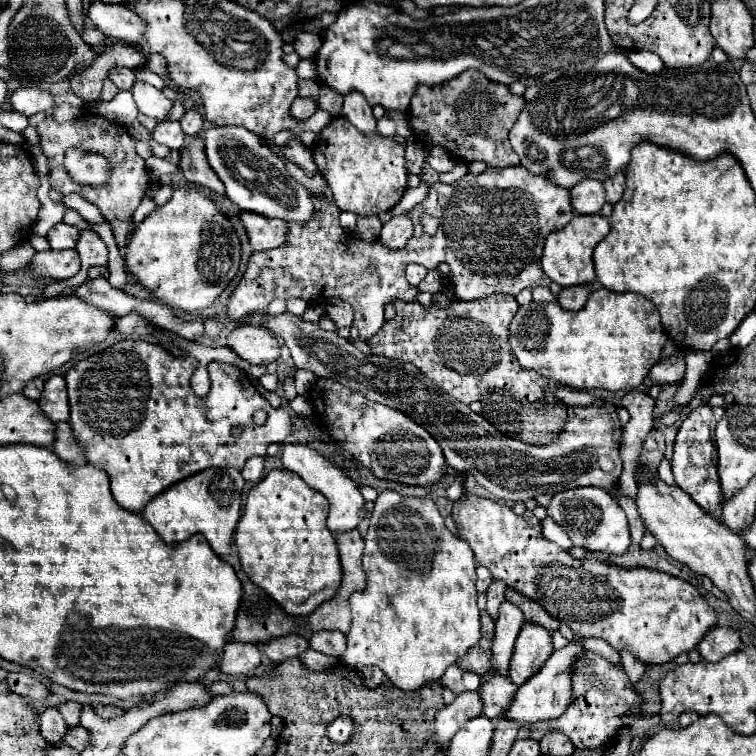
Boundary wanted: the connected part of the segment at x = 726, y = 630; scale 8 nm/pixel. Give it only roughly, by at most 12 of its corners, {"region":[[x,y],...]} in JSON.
{"region":[[713,627],[697,645],[705,661],[717,663],[741,647],[731,627]]}

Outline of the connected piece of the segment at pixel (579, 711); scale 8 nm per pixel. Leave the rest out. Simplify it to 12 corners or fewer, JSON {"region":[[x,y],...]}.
{"region":[[585,651],[573,697],[529,739],[565,733],[577,749],[613,745],[643,703],[623,667]]}

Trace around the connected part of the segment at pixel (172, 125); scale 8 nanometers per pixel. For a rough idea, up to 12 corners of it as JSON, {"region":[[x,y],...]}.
{"region":[[179,121],[157,123],[153,137],[169,149],[185,145]]}

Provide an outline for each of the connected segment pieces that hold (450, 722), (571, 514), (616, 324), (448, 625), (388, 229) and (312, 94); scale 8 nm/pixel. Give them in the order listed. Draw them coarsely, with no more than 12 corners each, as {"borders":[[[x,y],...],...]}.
{"borders":[[[479,693],[437,711],[433,737],[447,749],[461,725],[481,715]],[[599,487],[555,493],[545,511],[585,551],[625,555],[623,509]],[[637,293],[579,311],[519,307],[521,367],[571,389],[629,391],[667,333]],[[383,491],[349,667],[403,691],[481,639],[469,543]],[[409,215],[391,217],[379,241],[389,249],[403,249],[413,237]],[[299,79],[299,97],[319,101],[319,83]]]}

